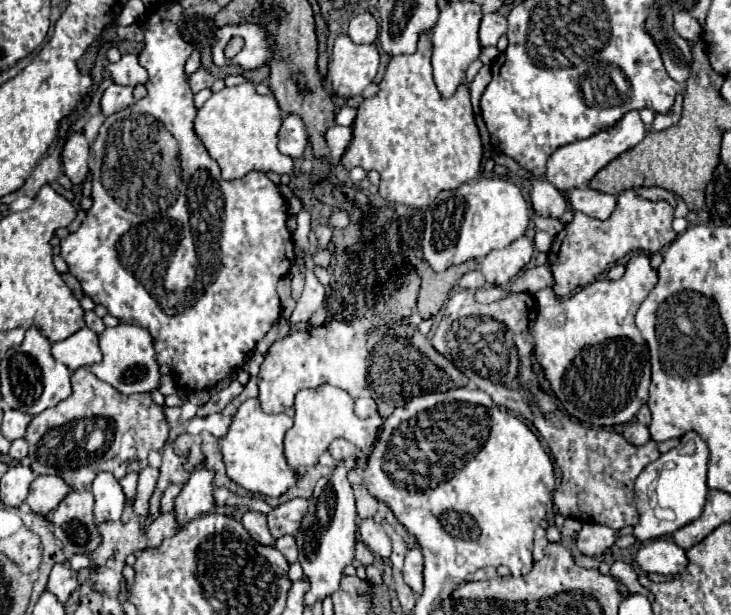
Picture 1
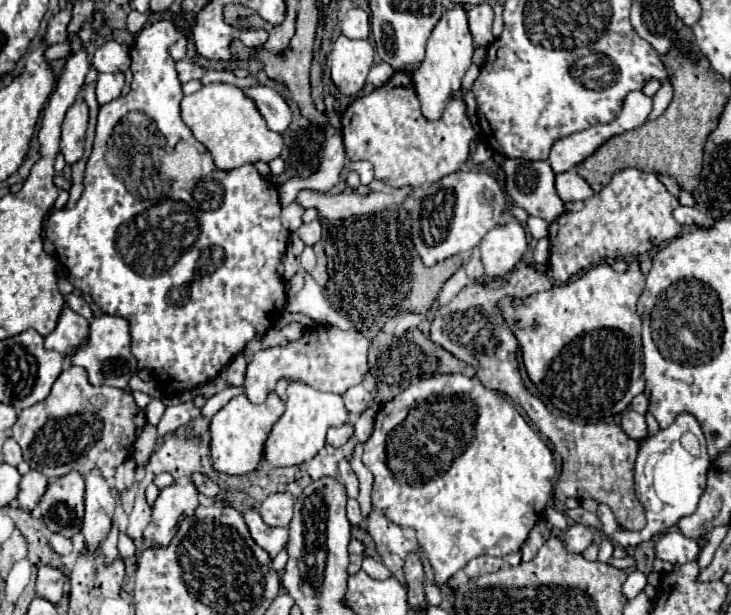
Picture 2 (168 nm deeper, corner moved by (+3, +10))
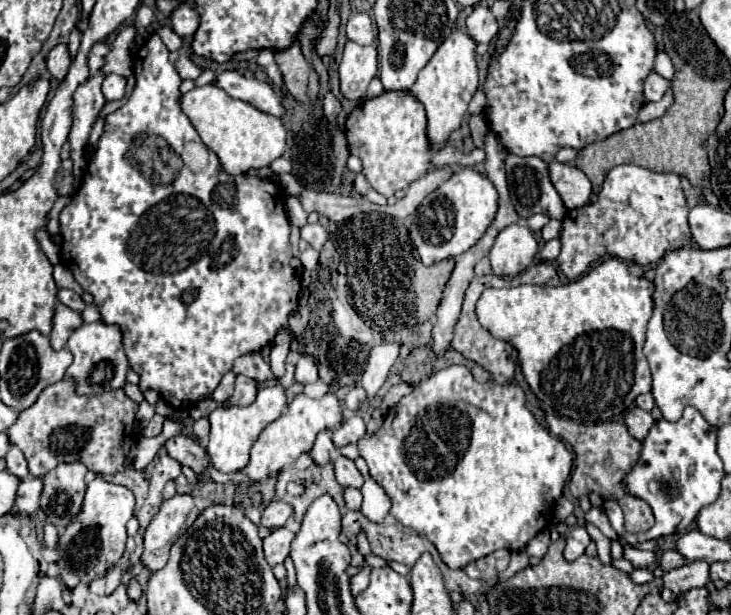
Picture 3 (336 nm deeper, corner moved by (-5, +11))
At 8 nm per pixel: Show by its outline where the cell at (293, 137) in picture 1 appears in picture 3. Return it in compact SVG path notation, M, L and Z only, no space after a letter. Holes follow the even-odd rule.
M223 71L217 75L215 85L219 85L229 97L251 103L265 113L271 113L275 117L281 117L285 113L281 105L281 95L265 81L245 79L237 71Z

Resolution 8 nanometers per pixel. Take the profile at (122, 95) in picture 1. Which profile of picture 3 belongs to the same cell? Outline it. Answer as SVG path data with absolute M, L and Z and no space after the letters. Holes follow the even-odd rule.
M113 73L107 75L101 89L103 89L103 95L105 95L107 101L117 101L117 99L121 99L123 93L125 93L125 77L113 75Z

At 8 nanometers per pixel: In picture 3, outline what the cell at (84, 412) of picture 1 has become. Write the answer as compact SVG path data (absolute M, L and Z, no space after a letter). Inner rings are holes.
M63 379L43 389L41 397L19 413L17 421L7 429L7 437L23 451L33 477L43 477L59 463L73 461L83 463L93 473L113 475L125 469L131 441L137 439L135 413L137 403L133 403L123 389L85 397L75 393L75 383L71 379Z

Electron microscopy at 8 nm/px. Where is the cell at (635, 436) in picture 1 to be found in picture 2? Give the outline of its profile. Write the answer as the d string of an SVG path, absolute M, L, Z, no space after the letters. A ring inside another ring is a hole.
M627 410L623 414L621 420L621 428L625 430L625 434L637 442L643 442L647 438L647 424L645 424L645 416L637 414L635 410Z

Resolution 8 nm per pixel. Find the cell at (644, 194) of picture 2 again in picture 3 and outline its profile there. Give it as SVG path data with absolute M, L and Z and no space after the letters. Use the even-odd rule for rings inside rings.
M629 165L613 167L595 203L567 211L561 231L561 253L557 265L567 279L577 279L587 267L603 257L619 257L639 265L655 265L667 251L687 247L691 231L687 223L689 207L675 173L653 173Z

